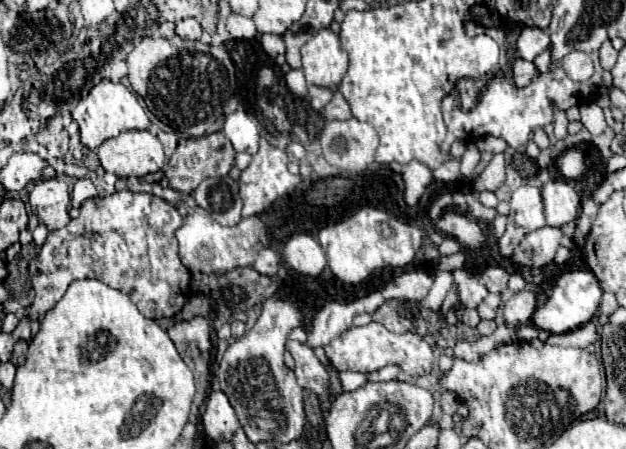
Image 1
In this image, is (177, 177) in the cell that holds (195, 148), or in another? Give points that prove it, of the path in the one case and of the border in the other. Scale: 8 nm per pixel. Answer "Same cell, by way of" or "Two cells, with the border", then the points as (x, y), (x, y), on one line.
Same cell, by way of (180, 161)

